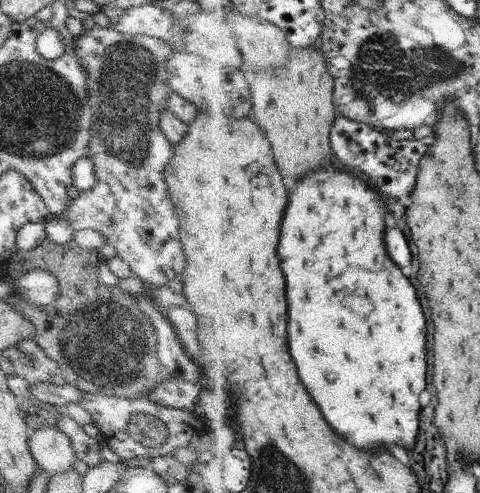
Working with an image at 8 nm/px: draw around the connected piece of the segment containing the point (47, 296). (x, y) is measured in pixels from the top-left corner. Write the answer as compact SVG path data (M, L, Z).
M34 269L18 280L20 297L35 307L48 306L59 297L59 282L50 270Z

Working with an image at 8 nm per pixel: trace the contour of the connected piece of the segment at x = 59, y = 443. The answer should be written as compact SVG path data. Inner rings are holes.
M43 427L32 430L28 444L32 458L41 470L50 475L62 474L74 469L76 453L71 446L71 440L60 432L58 427Z

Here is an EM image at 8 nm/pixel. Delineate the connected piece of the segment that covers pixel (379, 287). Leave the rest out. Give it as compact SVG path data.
M329 166L320 172L310 174L298 184L298 190L294 192L294 204L290 206L290 212L286 214L286 232L282 232L282 262L286 264L286 276L290 280L290 350L292 350L292 356L298 362L304 384L310 388L314 400L318 400L332 428L338 430L340 436L350 440L356 448L366 450L366 452L374 452L378 450L378 446L392 448L394 444L404 446L408 450L416 446L418 436L420 436L420 424L422 424L420 394L428 388L428 372L430 372L430 362L428 362L430 344L428 344L428 330L426 330L428 318L424 314L416 286L388 254L384 234L391 223L391 217L386 206L387 204L380 199L374 186L371 186L363 176L341 172Z

